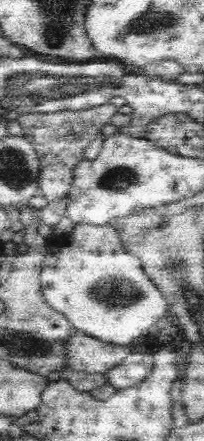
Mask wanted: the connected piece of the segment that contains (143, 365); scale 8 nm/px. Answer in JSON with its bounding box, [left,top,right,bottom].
[104,354,154,390]

